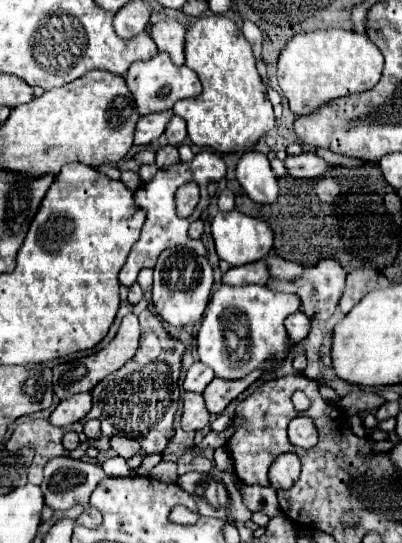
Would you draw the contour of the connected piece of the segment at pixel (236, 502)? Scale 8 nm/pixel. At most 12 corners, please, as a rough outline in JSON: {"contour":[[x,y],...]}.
{"contour":[[232,470],[186,472],[178,484],[204,516],[248,522]]}

